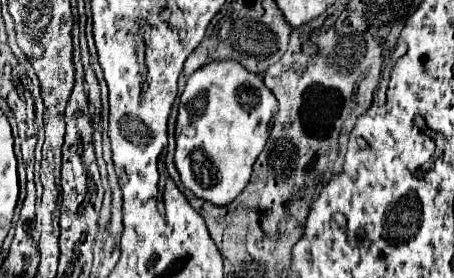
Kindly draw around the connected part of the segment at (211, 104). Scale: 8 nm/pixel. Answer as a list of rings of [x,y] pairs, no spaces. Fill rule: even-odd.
[[[213,61],[201,69],[197,69],[185,85],[179,101],[179,115],[177,115],[177,151],[175,151],[175,165],[181,175],[183,185],[193,191],[197,197],[213,203],[213,205],[227,205],[231,203],[249,183],[251,167],[257,155],[263,151],[269,131],[271,119],[277,111],[277,99],[265,87],[263,79],[249,73],[243,65],[235,61]]]

